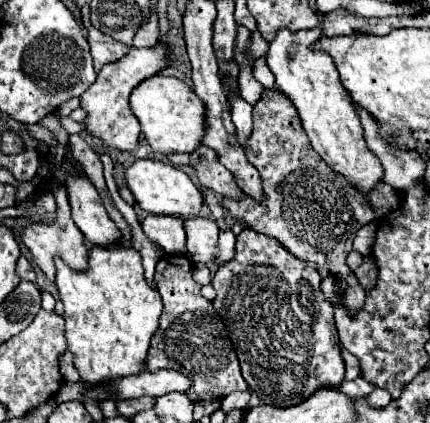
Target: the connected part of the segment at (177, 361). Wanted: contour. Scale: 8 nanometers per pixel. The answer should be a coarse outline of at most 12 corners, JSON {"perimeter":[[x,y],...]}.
{"perimeter":[[163,256],[147,370],[193,380],[191,402],[247,390],[187,256]]}

